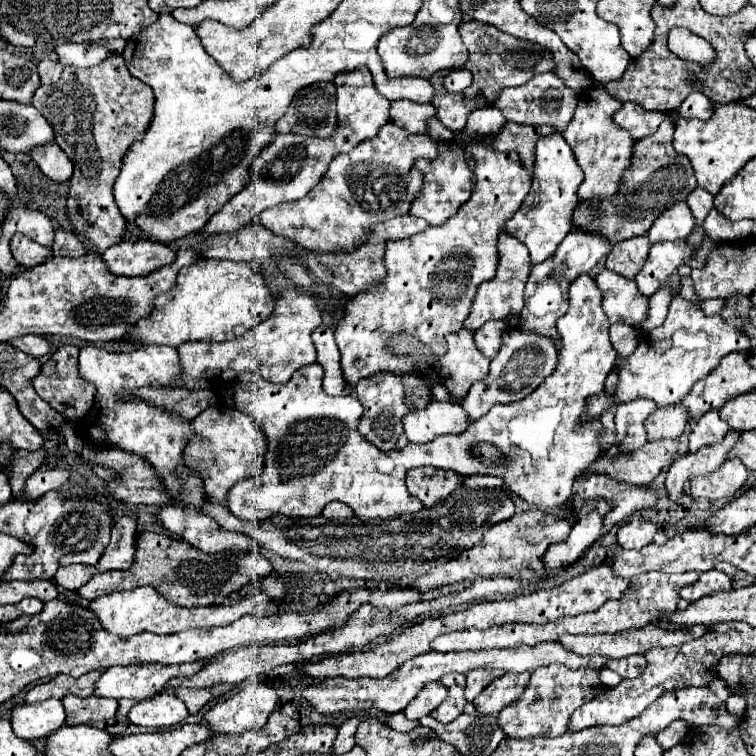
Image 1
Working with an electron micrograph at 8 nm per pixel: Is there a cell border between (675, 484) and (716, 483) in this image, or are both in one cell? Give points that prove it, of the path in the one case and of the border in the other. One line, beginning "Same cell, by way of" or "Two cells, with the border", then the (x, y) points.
Two cells, with the border (688, 493), (690, 481), (694, 477), (709, 477), (711, 474), (717, 473), (717, 470), (720, 470), (725, 460), (728, 459)

